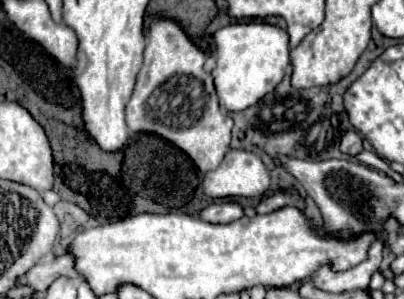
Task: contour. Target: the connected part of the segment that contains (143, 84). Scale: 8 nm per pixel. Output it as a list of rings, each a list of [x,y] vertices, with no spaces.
[[[154,20],[148,32],[144,62],[130,102],[126,104],[126,124],[132,132],[154,132],[170,140],[194,160],[202,174],[218,168],[230,148],[230,132],[216,132],[216,128],[212,128],[212,120],[224,128],[224,116],[228,116],[228,112],[218,106],[212,76],[202,68],[204,62],[206,54],[176,20]]]

